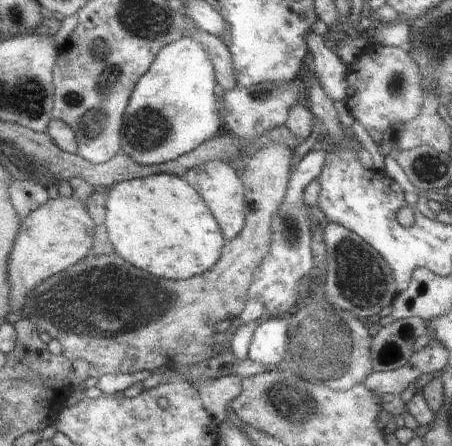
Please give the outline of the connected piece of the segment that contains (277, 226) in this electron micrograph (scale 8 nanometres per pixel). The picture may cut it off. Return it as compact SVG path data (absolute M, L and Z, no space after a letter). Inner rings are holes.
M310 150L294 169L291 169L288 178L288 191L286 199L278 207L278 211L272 215L270 231L270 253L262 259L262 263L254 271L254 281L246 291L246 300L258 299L264 303L266 312L262 319L272 316L286 316L290 307L296 305L296 287L302 277L310 273L314 265L313 250L311 247L311 231L309 212L304 203L304 188L310 185L314 179L318 179L325 165L328 153L324 150Z

